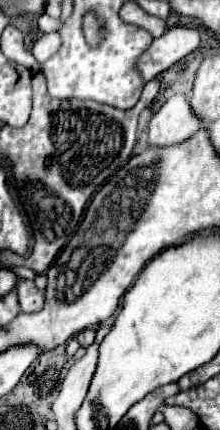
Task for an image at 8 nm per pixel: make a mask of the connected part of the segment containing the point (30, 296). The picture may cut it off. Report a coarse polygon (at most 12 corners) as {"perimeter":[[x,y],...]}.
{"perimeter":[[33,280],[17,282],[21,310],[35,314],[45,306],[45,294]]}

